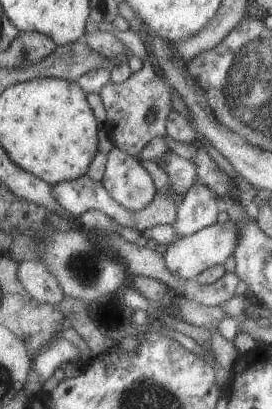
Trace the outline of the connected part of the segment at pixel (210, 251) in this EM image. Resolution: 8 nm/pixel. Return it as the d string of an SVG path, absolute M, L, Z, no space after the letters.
M234 221L216 223L170 244L164 253L165 263L172 273L182 279L197 279L206 269L214 265L225 264L230 257L235 257L238 251L238 241L240 241L240 233Z

